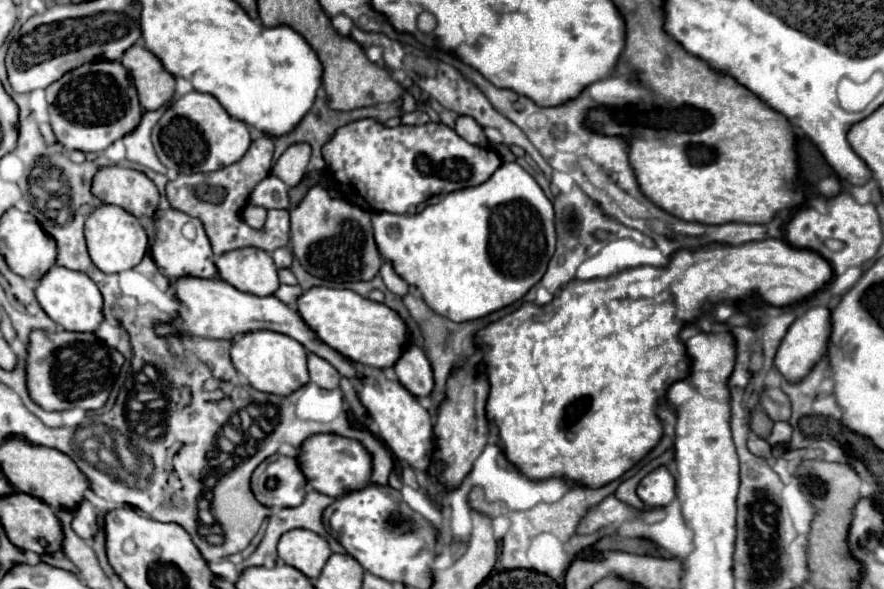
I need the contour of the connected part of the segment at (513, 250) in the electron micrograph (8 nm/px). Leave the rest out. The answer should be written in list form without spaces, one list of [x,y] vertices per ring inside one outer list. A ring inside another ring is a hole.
[[[503,162],[487,182],[443,194],[439,202],[425,206],[423,212],[413,216],[375,212],[373,232],[381,258],[389,260],[407,284],[419,288],[427,306],[453,322],[463,322],[483,318],[521,300],[543,278],[555,252],[553,216],[553,204],[535,178],[517,162]]]

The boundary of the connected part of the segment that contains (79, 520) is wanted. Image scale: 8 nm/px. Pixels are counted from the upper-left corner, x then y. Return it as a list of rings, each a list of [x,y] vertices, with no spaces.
[[[85,500],[77,506],[77,510],[73,510],[75,518],[73,518],[73,530],[81,536],[81,538],[93,538],[99,532],[97,526],[97,510]]]

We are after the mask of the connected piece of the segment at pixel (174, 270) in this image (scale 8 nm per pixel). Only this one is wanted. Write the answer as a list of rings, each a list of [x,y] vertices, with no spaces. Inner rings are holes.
[[[167,208],[167,210],[159,210],[151,224],[147,226],[147,234],[149,234],[149,250],[151,256],[159,268],[159,272],[171,280],[179,280],[179,278],[187,278],[187,276],[195,276],[195,278],[215,278],[217,276],[217,266],[215,266],[215,256],[209,244],[209,238],[203,230],[203,224],[197,218],[191,218],[179,210]],[[193,222],[197,228],[197,238],[195,240],[187,240],[181,234],[183,224]]]

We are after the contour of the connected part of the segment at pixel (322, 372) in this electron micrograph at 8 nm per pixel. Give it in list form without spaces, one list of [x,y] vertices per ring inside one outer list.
[[[309,354],[309,374],[311,374],[311,382],[315,382],[321,388],[327,388],[327,390],[339,388],[341,374],[337,372],[335,366],[319,358],[317,354]]]

